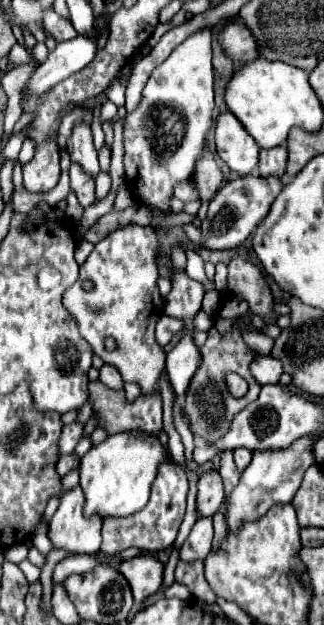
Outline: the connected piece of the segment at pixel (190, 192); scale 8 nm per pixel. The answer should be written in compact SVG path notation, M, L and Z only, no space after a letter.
M188 180L188 184L186 184L186 182L176 184L176 186L174 186L174 196L180 198L182 202L188 202L188 200L200 200L200 198L196 196L196 188L194 188L194 184L190 184L190 180Z

